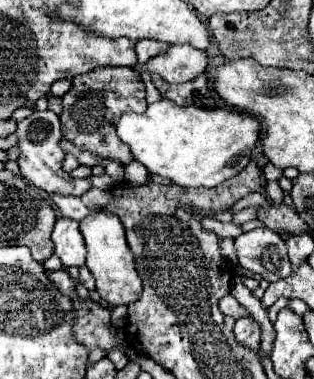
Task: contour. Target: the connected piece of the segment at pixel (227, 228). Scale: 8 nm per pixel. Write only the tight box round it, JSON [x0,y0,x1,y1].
[203,217,241,239]

